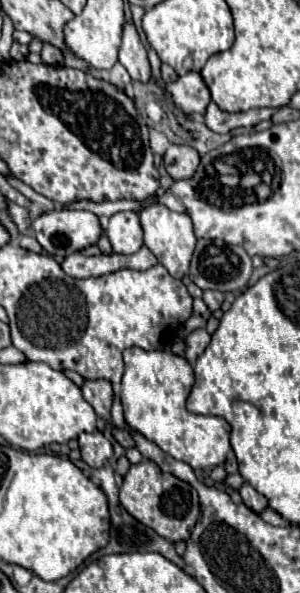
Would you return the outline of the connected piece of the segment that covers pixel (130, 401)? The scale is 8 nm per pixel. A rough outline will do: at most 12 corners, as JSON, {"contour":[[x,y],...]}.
{"contour":[[166,350],[124,352],[132,432],[194,470],[222,466],[228,422],[186,412],[194,370]]}

